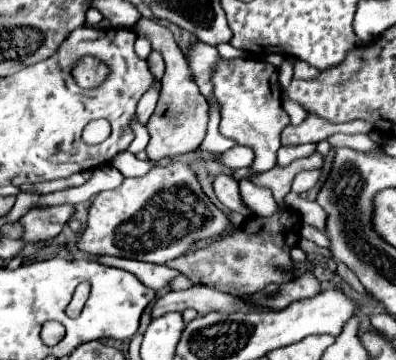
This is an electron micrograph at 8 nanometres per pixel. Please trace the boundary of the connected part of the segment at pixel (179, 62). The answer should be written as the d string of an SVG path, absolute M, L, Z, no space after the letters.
M139 19L137 35L147 37L151 41L153 49L163 55L165 65L167 65L167 71L161 79L163 87L161 87L161 97L159 97L157 109L153 111L153 115L149 117L149 123L147 123L151 139L145 147L145 153L149 159L159 161L159 159L177 157L181 153L195 151L201 145L205 131L207 131L207 101L199 93L199 87L191 75L191 69L187 67L187 61L173 39L173 33L167 27L163 27L157 21Z

